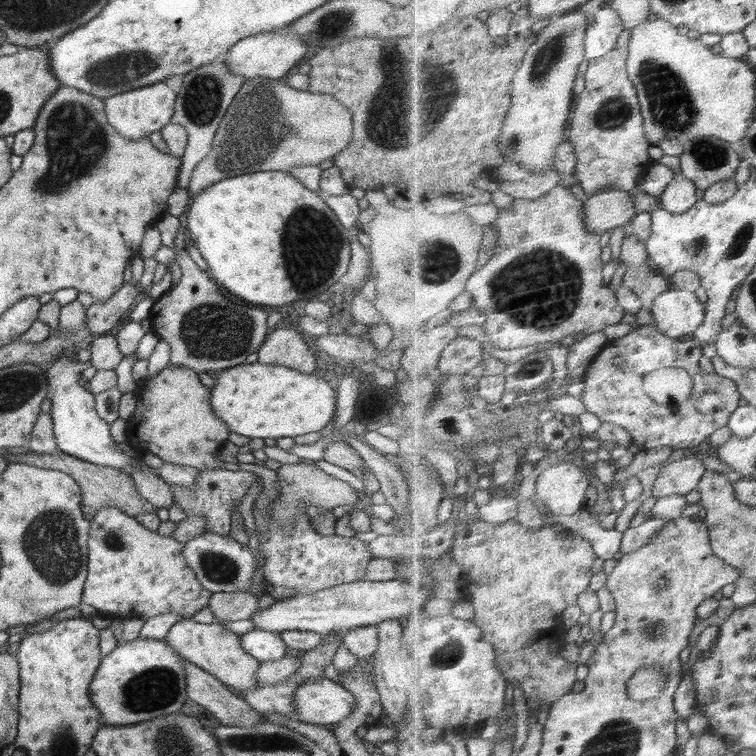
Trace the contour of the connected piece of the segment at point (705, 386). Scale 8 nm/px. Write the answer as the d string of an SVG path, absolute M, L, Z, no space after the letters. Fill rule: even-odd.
M654 324L639 326L626 336L609 341L605 349L600 352L596 361L588 368L584 375L585 390L581 400L585 408L597 414L604 422L615 422L627 428L633 437L633 441L640 446L642 450L662 449L665 446L671 446L674 449L691 449L694 446L700 446L706 442L717 430L729 426L729 420L732 415L745 403L742 391L735 380L715 374L708 374L700 368L704 354L704 347L693 337L672 338L659 329ZM662 367L683 367L690 372L690 376L695 380L695 389L693 395L682 404L673 404L672 406L661 405L647 393L646 378L653 371ZM708 392L717 392L726 404L711 414L704 414L698 408L698 402L702 400L704 394Z

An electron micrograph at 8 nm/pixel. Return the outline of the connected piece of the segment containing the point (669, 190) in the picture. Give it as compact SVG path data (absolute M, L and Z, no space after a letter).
M683 172L675 175L660 198L666 210L673 214L688 213L692 207L702 202L696 183Z

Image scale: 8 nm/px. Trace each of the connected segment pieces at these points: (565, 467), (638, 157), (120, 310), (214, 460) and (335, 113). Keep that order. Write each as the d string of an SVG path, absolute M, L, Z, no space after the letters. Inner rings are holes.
M568 462L542 472L536 484L536 494L552 514L573 515L585 510L590 485L586 471Z
M621 47L590 61L584 74L586 88L577 96L572 131L567 140L575 146L578 157L576 173L588 197L610 188L634 190L638 180L654 166L648 152L653 144L647 137L645 116L638 100L639 89L632 82L627 67L629 54L629 47Z
M135 282L125 283L108 301L94 301L85 311L85 327L96 336L115 333L123 318L132 311L132 304L137 304L140 290Z
M188 368L160 369L151 381L136 390L136 410L127 420L127 440L141 452L152 452L165 462L193 466L200 470L223 468L218 454L228 444L229 428L214 414L210 404L211 389L202 385L198 373Z
M254 78L240 87L216 131L212 150L195 167L187 190L194 198L212 183L260 171L287 171L332 159L353 137L351 112L331 94L296 90L278 80Z

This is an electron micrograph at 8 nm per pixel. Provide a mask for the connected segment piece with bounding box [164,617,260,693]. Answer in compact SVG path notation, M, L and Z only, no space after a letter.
M184 617L172 625L164 639L181 658L209 672L234 692L243 693L260 685L256 678L260 662L242 648L240 635L220 623L204 624Z

